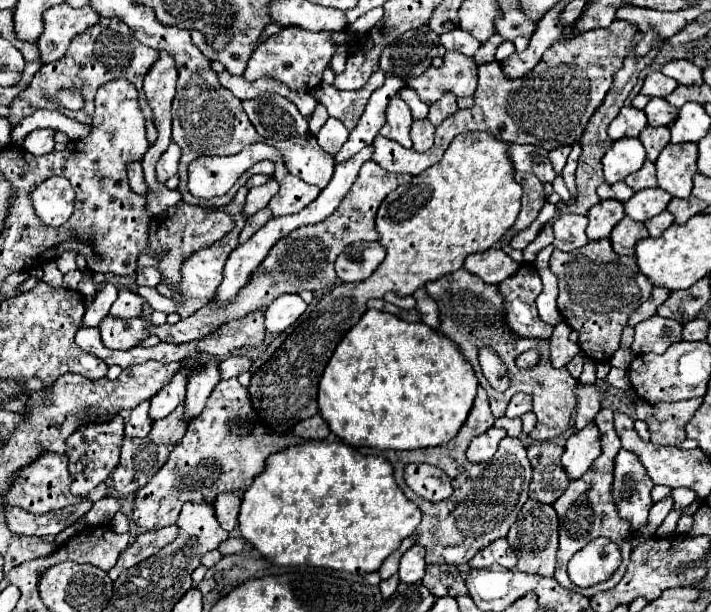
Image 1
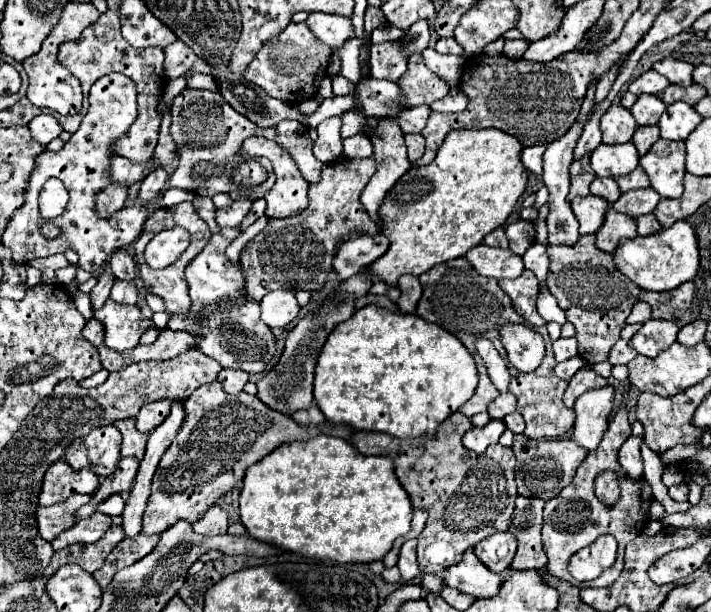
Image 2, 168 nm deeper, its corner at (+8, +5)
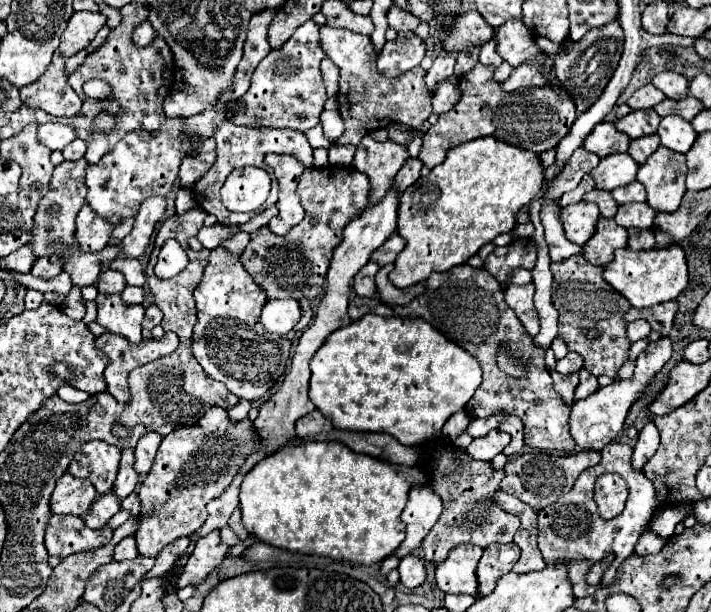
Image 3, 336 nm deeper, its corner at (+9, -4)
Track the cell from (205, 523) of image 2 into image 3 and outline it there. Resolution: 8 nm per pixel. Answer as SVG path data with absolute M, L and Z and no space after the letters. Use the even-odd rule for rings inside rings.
M219 530L209 532L209 536L203 536L195 542L193 554L189 556L183 574L177 580L177 588L183 588L187 584L201 584L201 580L205 580L205 576L217 566L221 564L221 560L225 558L229 546L221 542Z

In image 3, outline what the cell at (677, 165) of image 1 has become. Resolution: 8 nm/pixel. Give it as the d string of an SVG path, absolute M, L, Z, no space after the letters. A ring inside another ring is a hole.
M659 146L637 172L637 180L647 190L647 204L657 212L677 210L687 190L685 174L685 154Z

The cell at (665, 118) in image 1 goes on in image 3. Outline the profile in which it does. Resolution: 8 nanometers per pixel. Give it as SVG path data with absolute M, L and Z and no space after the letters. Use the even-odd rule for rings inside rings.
M635 110L629 112L625 118L617 120L617 130L629 134L629 138L641 138L647 134L655 134L659 128L661 116L655 110Z

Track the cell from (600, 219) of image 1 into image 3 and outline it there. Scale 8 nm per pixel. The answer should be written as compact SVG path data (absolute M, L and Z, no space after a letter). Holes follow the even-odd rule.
M579 202L579 204L567 206L561 210L565 236L579 246L583 246L585 242L591 240L599 218L601 218L599 208L593 202Z

